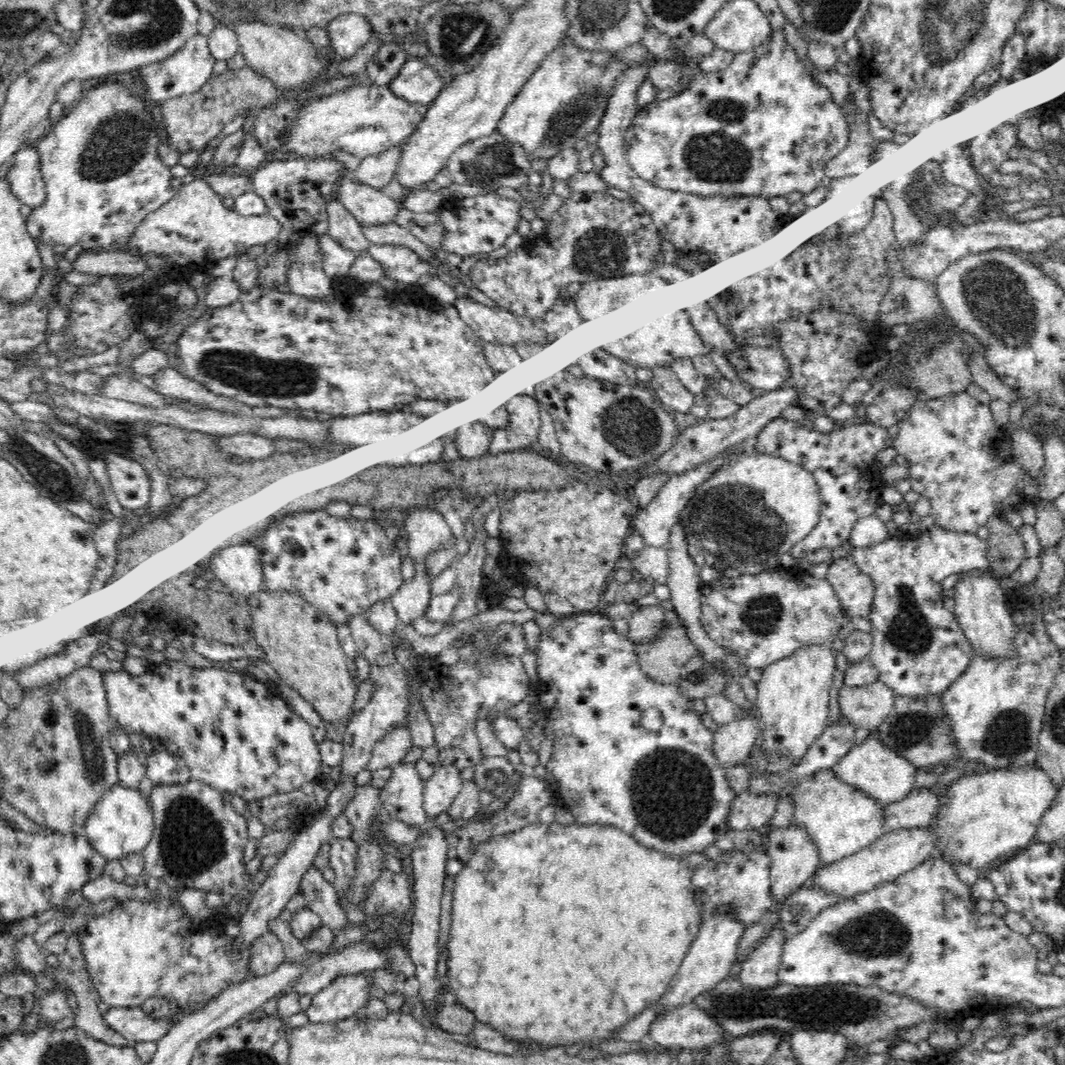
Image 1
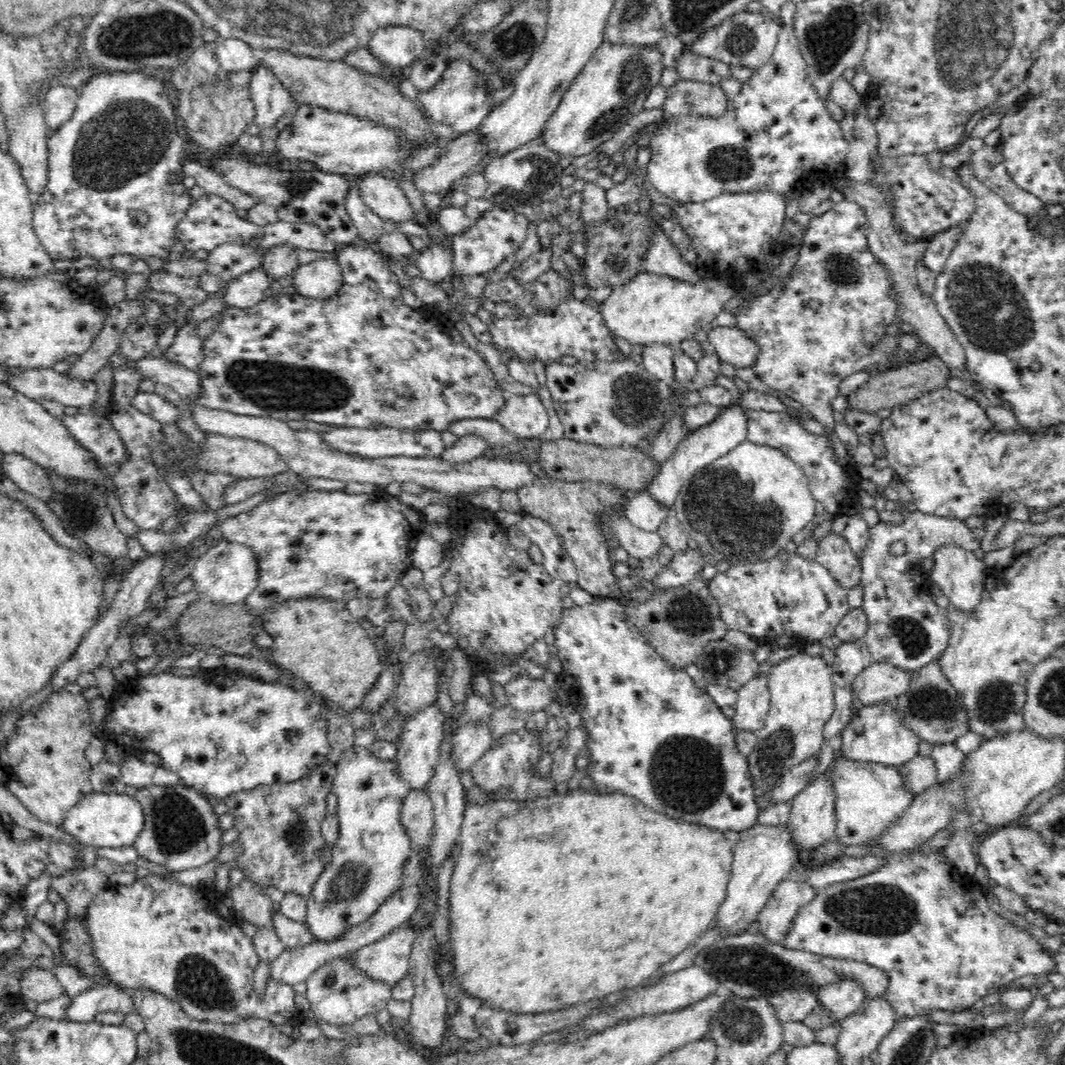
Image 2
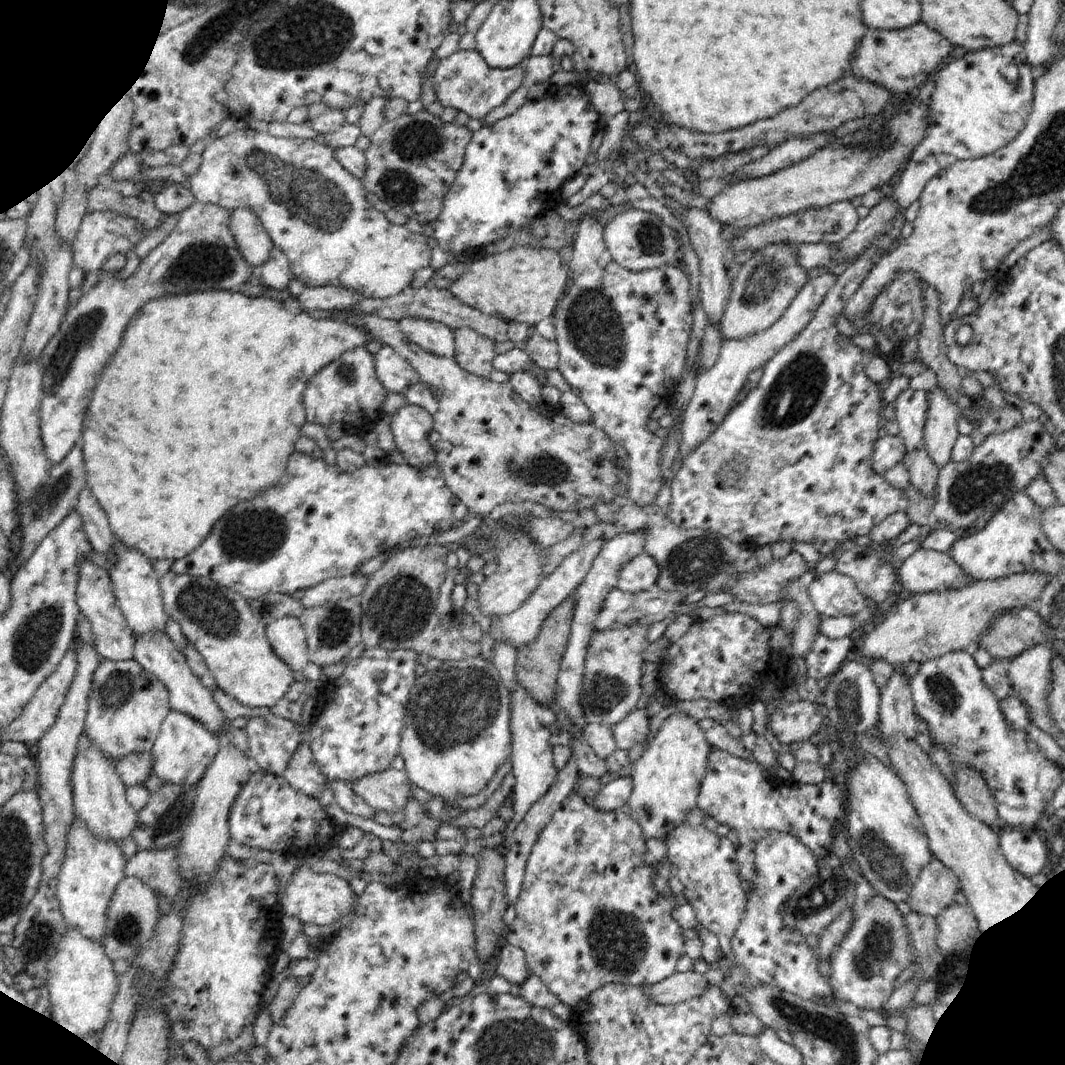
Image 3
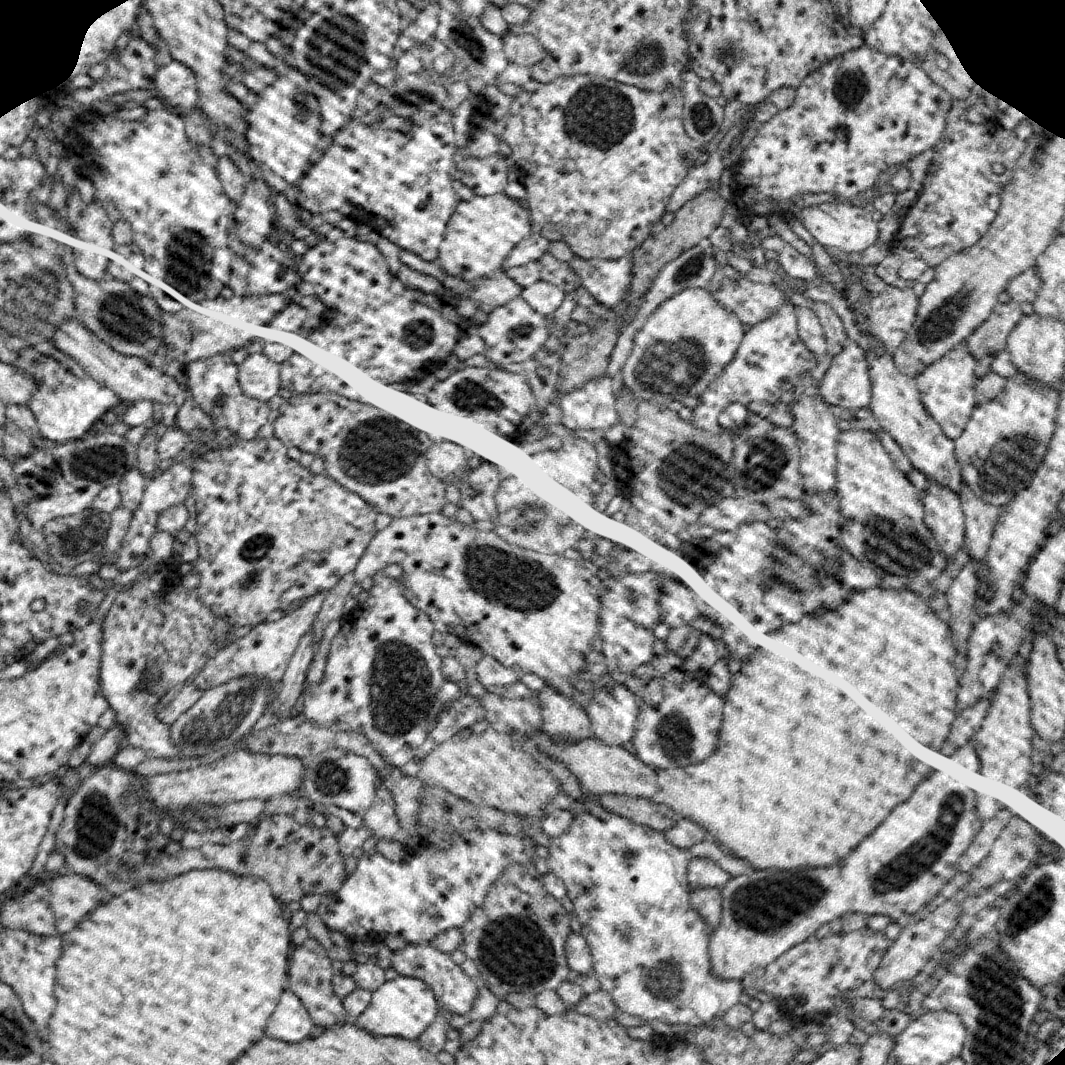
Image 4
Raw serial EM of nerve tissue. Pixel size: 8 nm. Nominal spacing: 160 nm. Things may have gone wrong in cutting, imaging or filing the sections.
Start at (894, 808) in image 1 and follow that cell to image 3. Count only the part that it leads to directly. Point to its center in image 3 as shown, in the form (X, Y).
(134, 768)

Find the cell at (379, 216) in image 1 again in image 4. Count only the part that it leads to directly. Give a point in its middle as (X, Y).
(134, 377)

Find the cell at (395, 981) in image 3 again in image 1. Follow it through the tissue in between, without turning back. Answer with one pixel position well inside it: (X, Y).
(958, 457)

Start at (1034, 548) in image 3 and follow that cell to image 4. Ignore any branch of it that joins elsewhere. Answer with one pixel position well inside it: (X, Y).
(70, 399)

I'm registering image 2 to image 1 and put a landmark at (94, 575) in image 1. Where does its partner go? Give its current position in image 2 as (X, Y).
(92, 615)

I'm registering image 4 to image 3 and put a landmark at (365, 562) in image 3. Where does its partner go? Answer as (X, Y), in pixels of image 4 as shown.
(713, 531)

